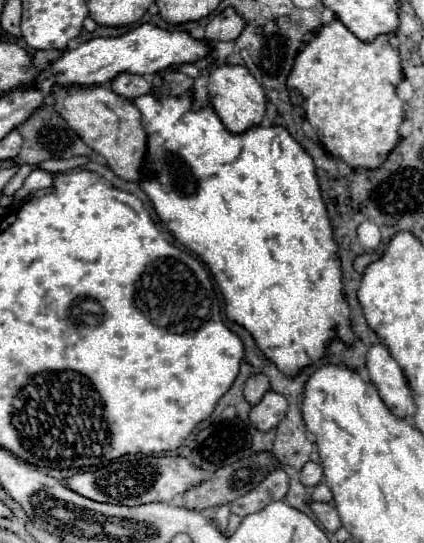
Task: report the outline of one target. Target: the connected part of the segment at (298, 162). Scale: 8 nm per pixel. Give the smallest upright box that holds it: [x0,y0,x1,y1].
[133,72,355,376]

